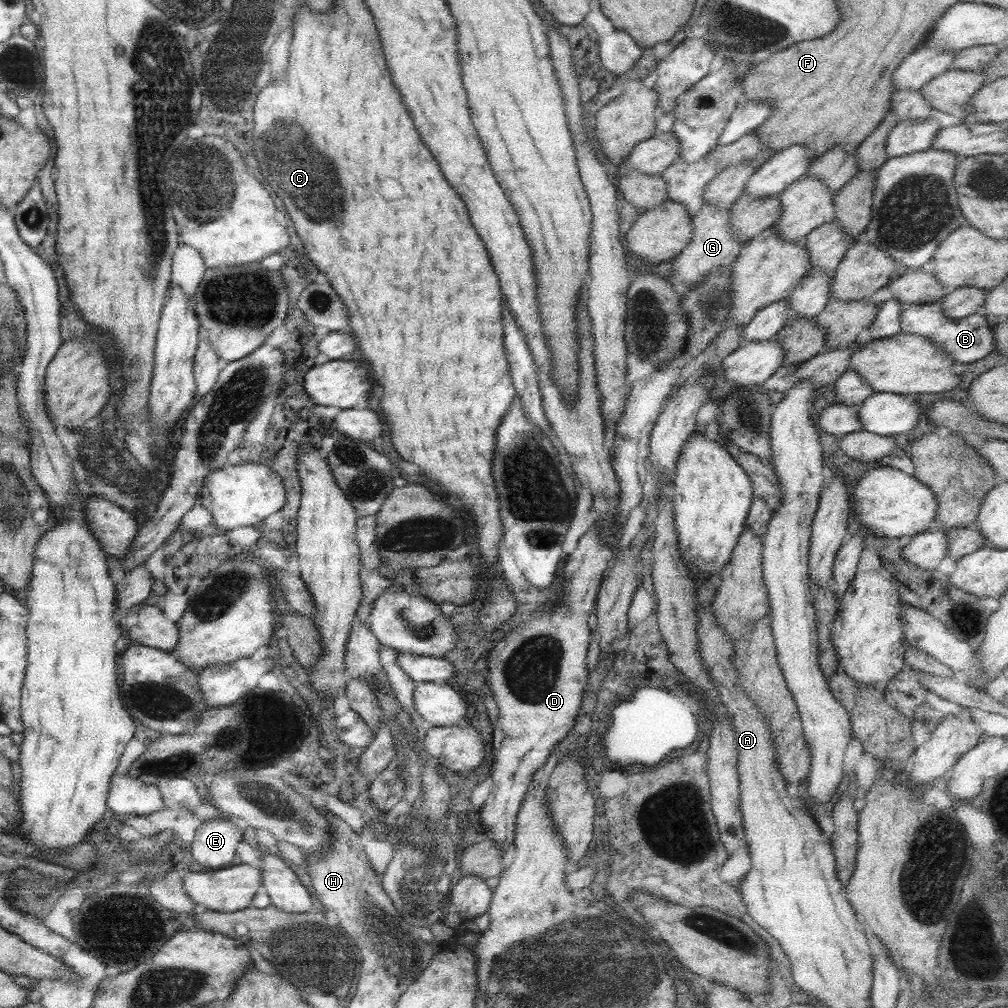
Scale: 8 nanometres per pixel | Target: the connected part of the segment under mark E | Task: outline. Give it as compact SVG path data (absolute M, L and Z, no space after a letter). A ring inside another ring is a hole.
M225 819L202 821L189 843L190 856L203 868L229 867L242 831Z

